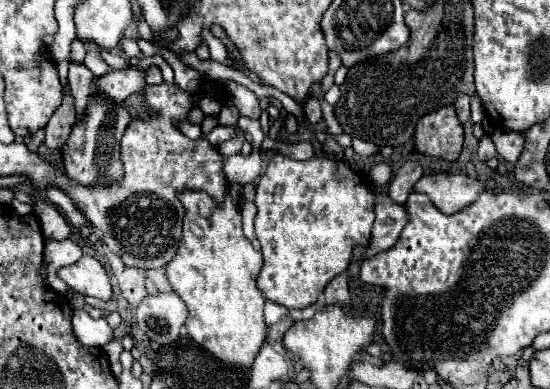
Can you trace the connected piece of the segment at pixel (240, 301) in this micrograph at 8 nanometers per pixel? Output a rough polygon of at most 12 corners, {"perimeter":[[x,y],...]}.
{"perimeter":[[182,190],[166,264],[188,334],[250,368],[266,340],[262,254],[230,194]]}

